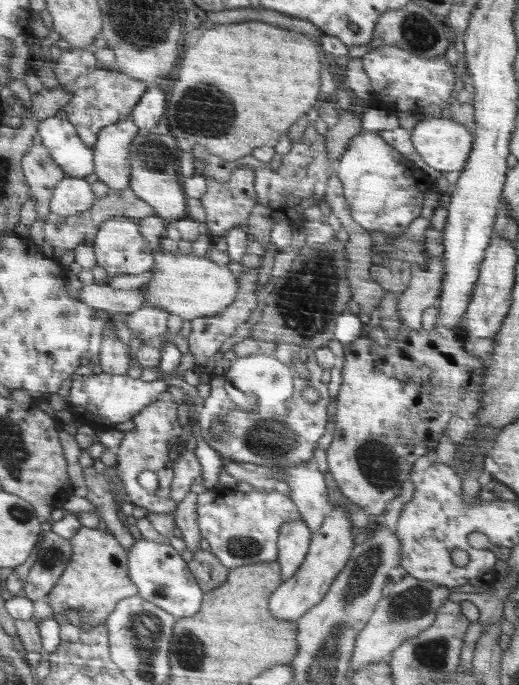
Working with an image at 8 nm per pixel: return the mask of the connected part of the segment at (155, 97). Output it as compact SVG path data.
M154 86L149 88L141 103L134 109L132 118L142 129L150 130L156 128L162 120L162 116L167 114L169 101L164 88Z

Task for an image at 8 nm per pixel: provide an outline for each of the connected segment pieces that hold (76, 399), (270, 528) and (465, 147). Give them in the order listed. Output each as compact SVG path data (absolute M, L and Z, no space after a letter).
M103 372L102 374L76 375L72 379L71 391L67 397L71 411L81 414L94 426L104 426L109 429L110 426L117 428L117 425L132 421L135 416L138 417L138 414L160 398L162 392L168 392L171 386L164 379L146 382L142 377L134 379L128 373L115 375Z
M208 489L197 495L197 525L201 537L210 544L212 554L227 569L249 564L270 563L277 559L277 540L284 524L300 519L300 509L285 493L254 489L244 493L236 490Z
M422 118L411 131L422 160L440 172L461 171L472 154L472 134L452 119Z

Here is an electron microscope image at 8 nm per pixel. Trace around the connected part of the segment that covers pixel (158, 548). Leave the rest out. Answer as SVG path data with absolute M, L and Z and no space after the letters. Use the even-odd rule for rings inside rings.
M142 537L130 551L129 567L140 595L175 614L178 619L193 617L202 608L206 591L200 587L189 562L174 546Z

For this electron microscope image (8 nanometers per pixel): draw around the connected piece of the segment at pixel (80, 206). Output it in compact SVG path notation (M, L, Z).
M66 177L55 190L51 200L53 212L60 216L76 216L90 210L96 202L92 184L84 178Z

